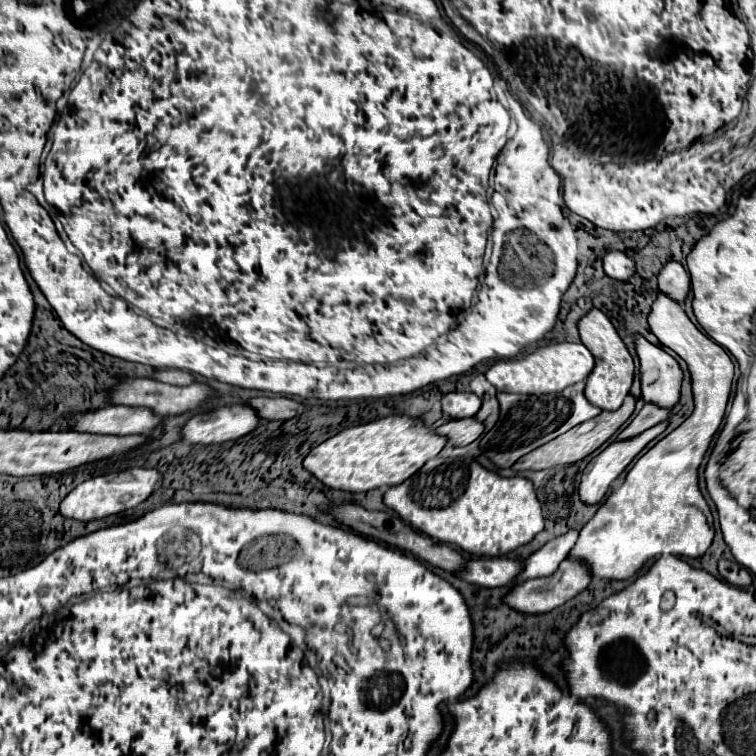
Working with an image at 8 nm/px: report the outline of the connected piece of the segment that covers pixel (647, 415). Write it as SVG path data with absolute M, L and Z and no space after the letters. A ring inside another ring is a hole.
M645 403L645 407L639 411L639 415L617 435L615 441L627 441L659 423L663 423L665 419L669 417L669 411L657 407L657 405L651 405L651 403Z

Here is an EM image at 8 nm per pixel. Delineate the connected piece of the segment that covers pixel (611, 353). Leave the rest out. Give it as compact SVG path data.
M595 307L579 321L579 333L581 333L581 341L585 343L585 347L595 357L595 369L587 377L585 397L589 399L589 403L593 403L599 409L615 411L615 409L621 407L623 399L629 395L629 389L633 385L633 375L635 375L633 357L627 351L623 339L617 335L609 317Z

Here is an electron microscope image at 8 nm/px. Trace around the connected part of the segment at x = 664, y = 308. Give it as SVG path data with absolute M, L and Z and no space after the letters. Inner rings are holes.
M659 293L649 315L653 335L681 359L687 361L693 381L695 411L675 431L653 445L627 473L625 483L599 507L595 517L581 529L567 559L589 567L591 577L623 581L631 579L647 561L663 553L681 557L703 557L715 537L711 509L699 489L697 469L724 417L733 383L733 363L723 347L703 335L667 295Z

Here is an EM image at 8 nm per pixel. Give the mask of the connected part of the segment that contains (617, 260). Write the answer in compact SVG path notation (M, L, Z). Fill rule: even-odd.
M609 251L603 257L603 269L615 281L629 281L635 275L635 261L621 251Z

